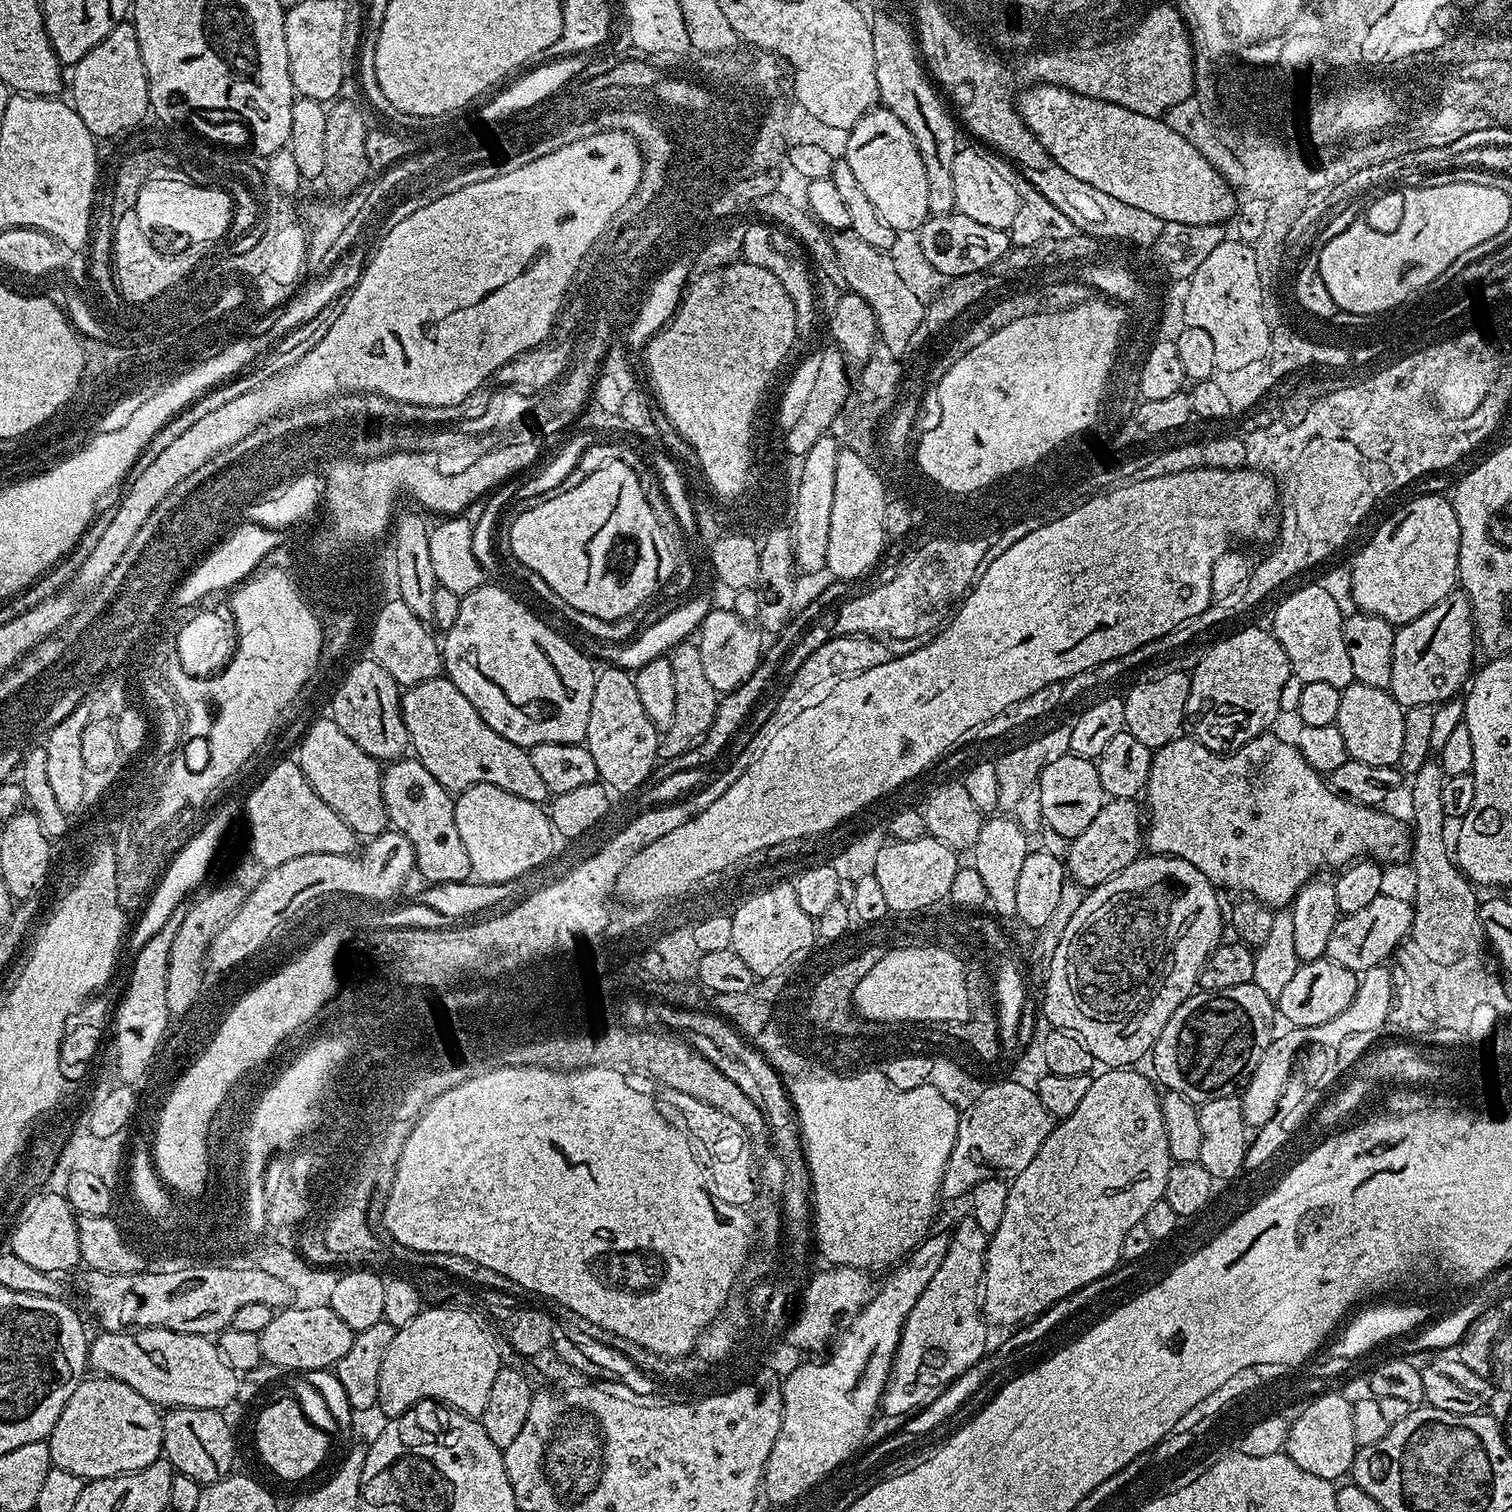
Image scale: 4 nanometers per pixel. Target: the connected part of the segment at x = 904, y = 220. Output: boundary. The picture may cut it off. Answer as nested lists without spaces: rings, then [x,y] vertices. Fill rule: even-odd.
[[[877,106],[854,125],[846,139],[846,159],[850,170],[854,170],[858,183],[862,190],[866,190],[870,202],[874,202],[878,214],[882,214],[882,218],[894,226],[897,234],[916,232],[930,216],[926,202],[926,170],[906,126],[902,126],[902,122],[898,122],[888,108]]]

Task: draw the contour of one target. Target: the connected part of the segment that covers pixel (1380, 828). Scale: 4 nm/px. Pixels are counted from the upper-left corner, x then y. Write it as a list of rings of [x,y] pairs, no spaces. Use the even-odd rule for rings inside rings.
[[[1272,735],[1256,736],[1250,742],[1243,744],[1241,748],[1227,754],[1212,752],[1205,744],[1200,743],[1195,738],[1172,740],[1166,746],[1155,749],[1146,789],[1146,797],[1148,796],[1146,812],[1147,815],[1148,812],[1152,815],[1149,820],[1148,817],[1146,820],[1147,851],[1161,856],[1180,856],[1186,862],[1198,866],[1198,870],[1202,870],[1202,874],[1206,874],[1206,878],[1212,884],[1217,886],[1229,884],[1232,888],[1241,888],[1244,891],[1241,893],[1260,900],[1273,910],[1280,910],[1291,905],[1298,892],[1302,890],[1304,883],[1312,879],[1313,876],[1328,870],[1324,868],[1340,870],[1357,858],[1371,858],[1377,862],[1385,862],[1384,860],[1407,861],[1409,859],[1410,828],[1407,823],[1404,825],[1402,821],[1395,820],[1388,812],[1380,812],[1384,810],[1379,807],[1371,804],[1359,804],[1353,800],[1348,800],[1339,792],[1335,792],[1331,783],[1302,756],[1291,739],[1283,740],[1280,736]]]

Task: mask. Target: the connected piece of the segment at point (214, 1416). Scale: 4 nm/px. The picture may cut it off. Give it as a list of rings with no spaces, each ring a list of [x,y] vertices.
[[[169,1408],[163,1415],[165,1459],[181,1476],[194,1478],[200,1485],[212,1484],[233,1471],[236,1440],[225,1413],[214,1408]]]

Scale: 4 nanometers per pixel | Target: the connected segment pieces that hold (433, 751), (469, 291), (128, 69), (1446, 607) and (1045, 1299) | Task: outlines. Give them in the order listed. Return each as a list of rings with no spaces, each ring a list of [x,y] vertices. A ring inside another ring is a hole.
[[[438,675],[432,680],[407,689],[400,697],[400,709],[411,755],[420,760],[422,766],[426,766],[426,770],[430,770],[430,774],[434,774],[434,778],[438,778],[438,782],[442,782],[442,786],[449,792],[459,794],[475,784],[489,784],[498,786],[518,798],[526,798],[526,802],[543,805],[549,799],[546,782],[542,782],[534,762],[530,762],[528,749],[510,742],[510,738],[502,738],[498,730],[490,730],[478,710],[474,710],[470,698],[466,698],[466,694],[462,694],[462,690],[458,690],[452,680]]]
[[[610,131],[598,132],[590,137],[582,138],[578,142],[570,142],[570,146],[562,146],[562,150],[554,150],[554,154],[546,154],[542,158],[534,158],[534,162],[529,162],[527,166],[522,166],[519,170],[510,170],[510,174],[502,174],[498,178],[490,178],[486,182],[474,182],[470,186],[462,186],[450,194],[433,195],[434,198],[429,204],[424,204],[421,208],[414,209],[413,212],[409,211],[406,215],[406,223],[394,226],[394,231],[391,234],[386,234],[384,248],[378,250],[376,260],[367,260],[363,265],[356,283],[352,285],[346,299],[343,301],[337,320],[329,326],[324,336],[321,336],[309,347],[308,352],[300,360],[289,363],[280,372],[282,376],[280,384],[272,383],[268,388],[268,394],[255,397],[252,401],[246,398],[233,400],[232,405],[220,411],[218,418],[208,416],[207,422],[202,422],[200,427],[193,428],[192,432],[184,432],[181,435],[181,440],[177,442],[169,439],[165,443],[165,448],[148,465],[145,463],[131,477],[130,483],[127,485],[127,488],[129,487],[128,493],[121,498],[120,505],[116,508],[116,513],[109,520],[106,520],[104,524],[102,538],[98,538],[100,549],[90,554],[90,558],[86,558],[86,562],[84,562],[81,571],[83,577],[87,581],[92,580],[92,572],[108,566],[108,558],[106,558],[108,552],[102,549],[104,545],[129,544],[138,530],[142,528],[142,524],[146,522],[151,512],[172,494],[174,488],[186,478],[186,474],[192,472],[193,466],[201,464],[202,458],[208,457],[210,450],[224,448],[224,443],[237,440],[243,432],[248,432],[248,427],[251,424],[256,424],[257,418],[272,416],[272,411],[276,408],[288,408],[289,402],[318,398],[323,392],[336,392],[337,387],[346,389],[348,386],[375,386],[379,392],[399,394],[400,400],[421,400],[422,409],[424,410],[430,410],[430,408],[452,408],[455,404],[460,403],[463,405],[468,397],[480,388],[478,387],[479,384],[487,376],[488,379],[495,377],[497,370],[506,362],[510,362],[510,358],[514,358],[531,348],[537,348],[538,345],[544,342],[547,336],[553,335],[554,328],[552,328],[552,323],[555,322],[556,315],[559,312],[561,314],[562,309],[565,307],[566,297],[573,287],[580,264],[583,262],[584,257],[589,255],[592,245],[595,243],[592,236],[595,232],[599,232],[599,227],[602,226],[602,218],[612,216],[612,210],[618,207],[618,202],[623,202],[624,195],[632,192],[632,183],[634,183],[635,175],[640,168],[640,161],[641,159],[638,158],[636,149],[632,149],[630,142],[622,142],[622,138],[614,136]]]
[[[130,22],[114,26],[114,30],[110,30],[110,34],[106,34],[106,38],[98,42],[98,46],[94,46],[94,50],[87,52],[77,64],[71,65],[70,72],[72,72],[70,103],[93,138],[116,136],[119,132],[128,132],[135,124],[143,122],[144,115],[149,115],[146,66],[142,62],[142,50],[138,50],[136,27]]]
[[[1454,590],[1426,614],[1396,628],[1390,689],[1393,698],[1403,709],[1423,704],[1439,706],[1453,699],[1473,675],[1472,648],[1474,652],[1472,604],[1463,590]]]
[[[1129,1066],[1126,1068],[1108,1068],[1101,1076],[1093,1075],[1090,1090],[1086,1090],[1086,1095],[1082,1098],[1082,1103],[1078,1105],[1078,1110],[1074,1110],[1074,1114],[1063,1117],[1053,1127],[1046,1142],[1042,1142],[1042,1146],[1030,1162],[1030,1166],[1026,1166],[1026,1170],[1011,1177],[1008,1184],[1006,1210],[1002,1210],[1002,1223],[998,1225],[998,1230],[994,1230],[988,1237],[988,1249],[984,1263],[982,1311],[993,1325],[995,1325],[994,1323],[1023,1325],[1039,1316],[1041,1312],[1045,1312],[1051,1304],[1057,1304],[1062,1298],[1074,1294],[1082,1286],[1086,1286],[1106,1274],[1116,1272],[1118,1268],[1116,1263],[1121,1263],[1122,1260],[1122,1242],[1126,1238],[1126,1233],[1133,1226],[1144,1223],[1150,1206],[1154,1206],[1159,1200],[1164,1199],[1166,1178],[1170,1178],[1170,1170],[1174,1161],[1168,1149],[1168,1131],[1164,1128],[1162,1096],[1159,1091],[1156,1093],[1157,1085],[1151,1079],[1148,1081],[1142,1073],[1136,1071],[1140,1070]]]

